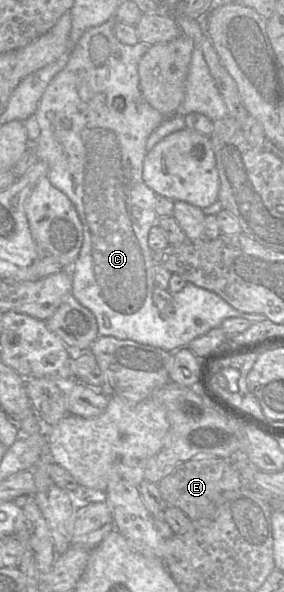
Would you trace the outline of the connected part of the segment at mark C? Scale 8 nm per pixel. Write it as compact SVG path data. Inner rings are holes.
M113 16L99 26L88 28L71 52L66 66L46 87L35 113L40 127L39 137L34 143L35 153L47 164L50 183L69 198L81 220L83 244L71 267L71 292L95 315L98 335L134 340L174 353L209 330L220 327L228 318L243 318L252 323L268 318L262 314L240 312L215 292L189 282L181 291L173 293L172 314L166 318L160 316L153 302L154 251L148 245L149 230L159 219L154 210L157 194L144 183L142 172L147 154L146 142L166 118L145 101L139 88L138 63L152 45L142 41L135 45L121 43L114 33L117 21ZM96 35L105 36L109 43L109 56L100 66L93 64L89 54L90 42ZM64 118L72 121L70 129L63 128Z

